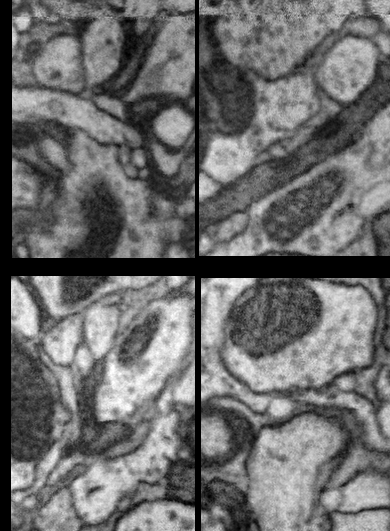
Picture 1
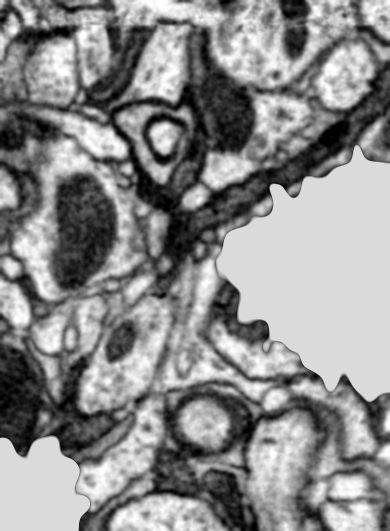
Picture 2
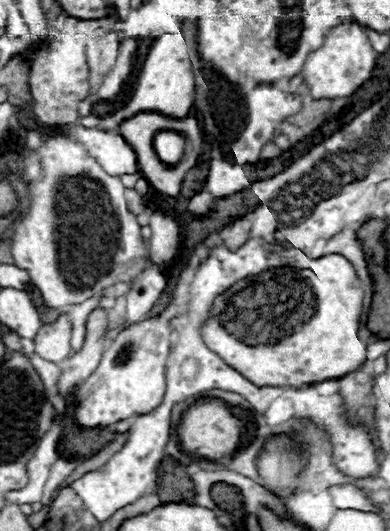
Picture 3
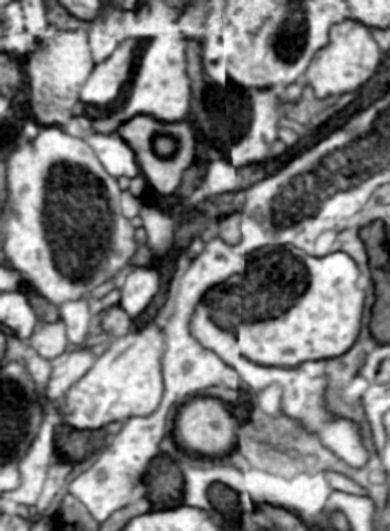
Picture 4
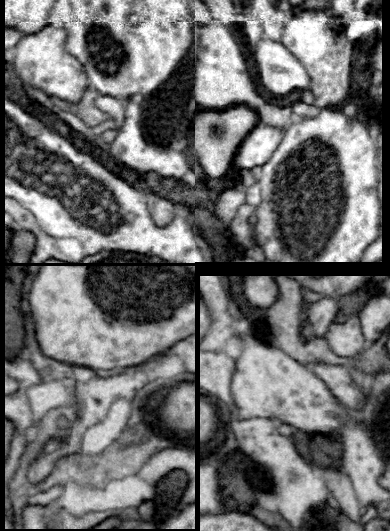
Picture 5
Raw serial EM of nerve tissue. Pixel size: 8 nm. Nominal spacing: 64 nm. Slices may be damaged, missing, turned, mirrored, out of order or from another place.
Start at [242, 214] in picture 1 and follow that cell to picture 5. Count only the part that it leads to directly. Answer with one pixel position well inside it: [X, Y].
[160, 209]

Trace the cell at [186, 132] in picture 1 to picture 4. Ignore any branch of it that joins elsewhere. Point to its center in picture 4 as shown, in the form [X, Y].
[165, 146]

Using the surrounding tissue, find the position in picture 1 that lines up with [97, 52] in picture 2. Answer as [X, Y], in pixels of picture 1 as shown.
[108, 44]

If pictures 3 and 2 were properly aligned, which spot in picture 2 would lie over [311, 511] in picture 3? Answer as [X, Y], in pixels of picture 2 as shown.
[306, 501]

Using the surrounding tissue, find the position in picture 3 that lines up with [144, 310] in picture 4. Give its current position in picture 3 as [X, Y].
[148, 310]

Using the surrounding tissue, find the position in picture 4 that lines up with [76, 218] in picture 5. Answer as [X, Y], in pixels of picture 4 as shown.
[316, 211]

